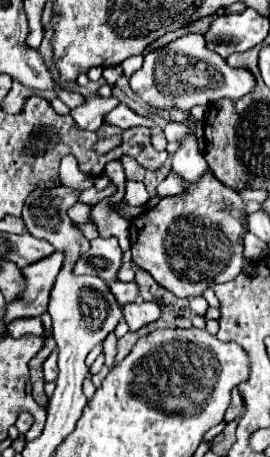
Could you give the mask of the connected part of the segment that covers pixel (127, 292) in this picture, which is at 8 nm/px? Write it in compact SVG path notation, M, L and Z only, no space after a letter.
M117 282L117 284L111 284L115 296L119 302L123 304L129 304L129 302L135 302L137 296L139 296L139 286L137 284L123 284L123 282Z

